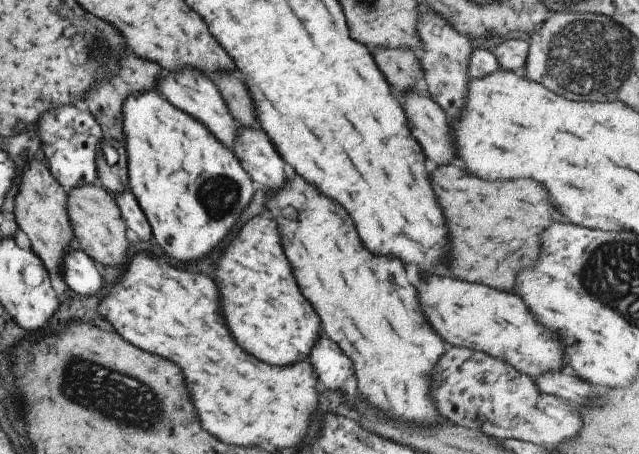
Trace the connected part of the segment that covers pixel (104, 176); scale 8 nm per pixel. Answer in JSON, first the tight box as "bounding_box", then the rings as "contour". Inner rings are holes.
{"bounding_box":[95,140,128,195],"contour":[[[120,140],[110,141],[117,151],[117,161],[113,165],[108,165],[102,156],[99,144],[95,149],[95,162],[97,181],[112,195],[128,190],[127,167],[125,164],[124,144]]]}

